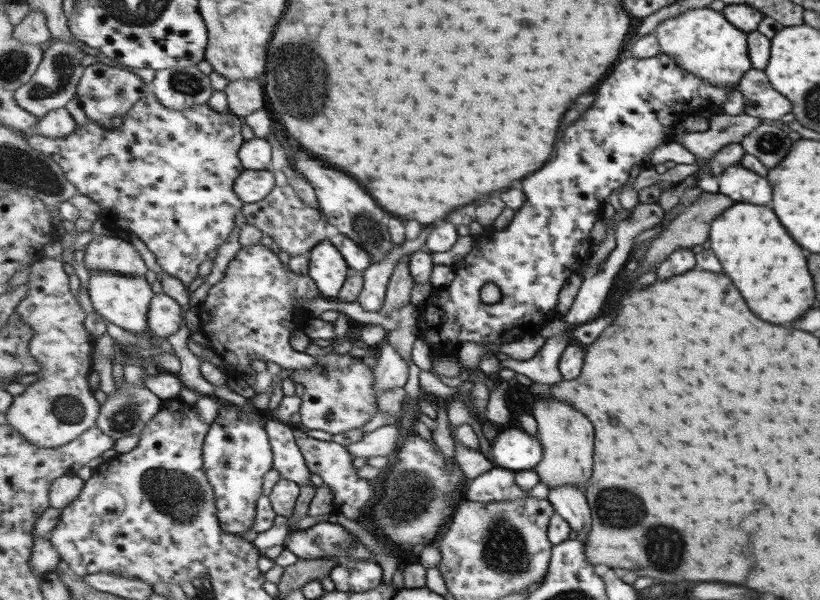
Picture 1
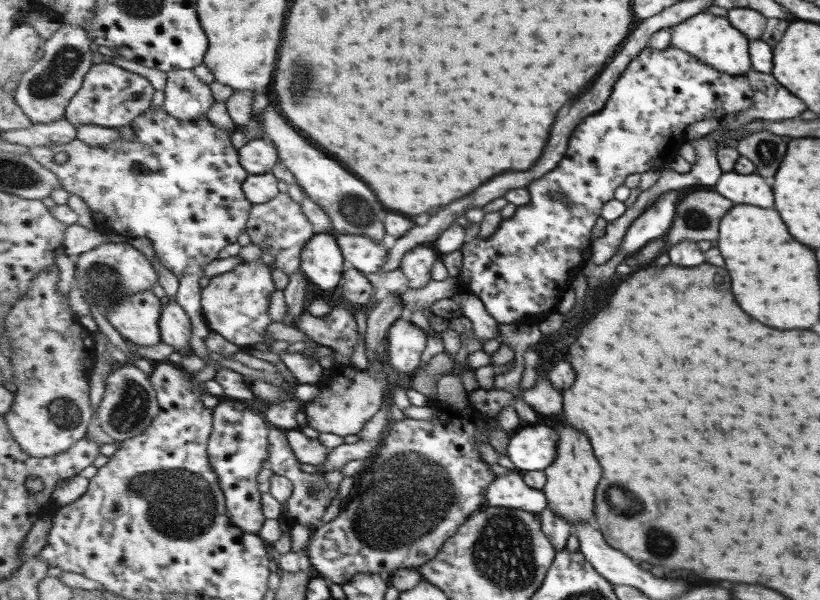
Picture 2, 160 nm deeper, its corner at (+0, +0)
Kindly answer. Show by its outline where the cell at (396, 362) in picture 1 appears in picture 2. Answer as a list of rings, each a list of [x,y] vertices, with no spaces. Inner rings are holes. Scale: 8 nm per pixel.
[[[407,318],[393,323],[388,332],[389,363],[399,374],[411,376],[420,368],[423,350],[427,348],[427,333]]]

